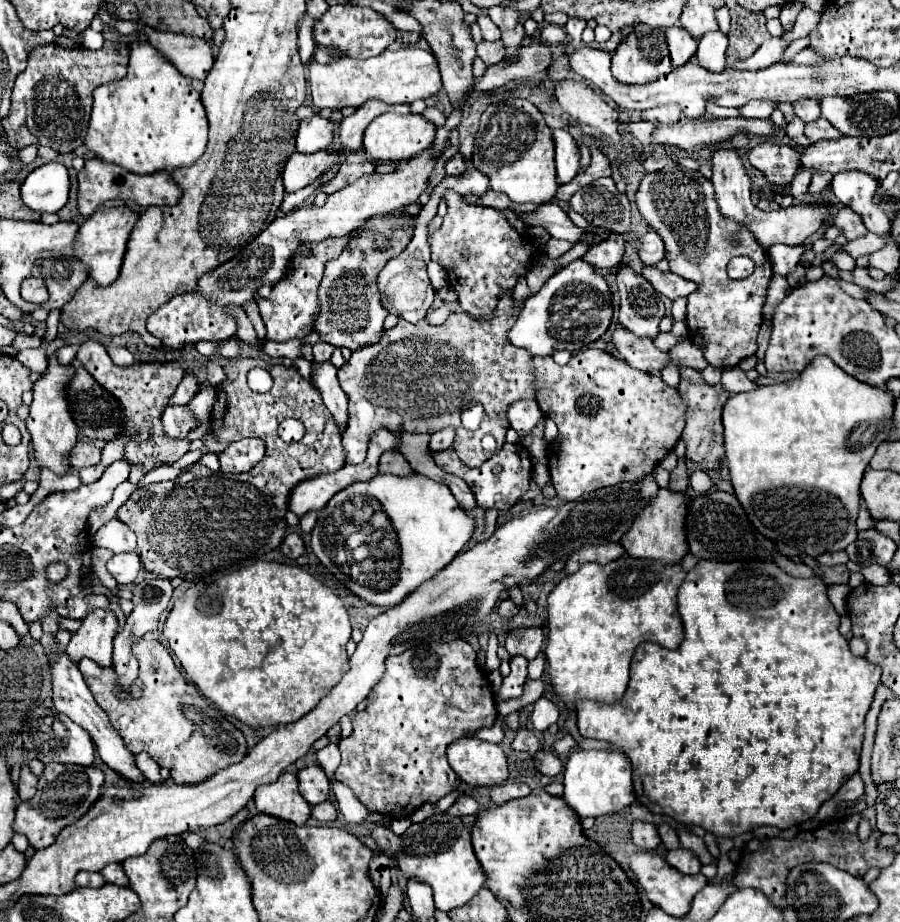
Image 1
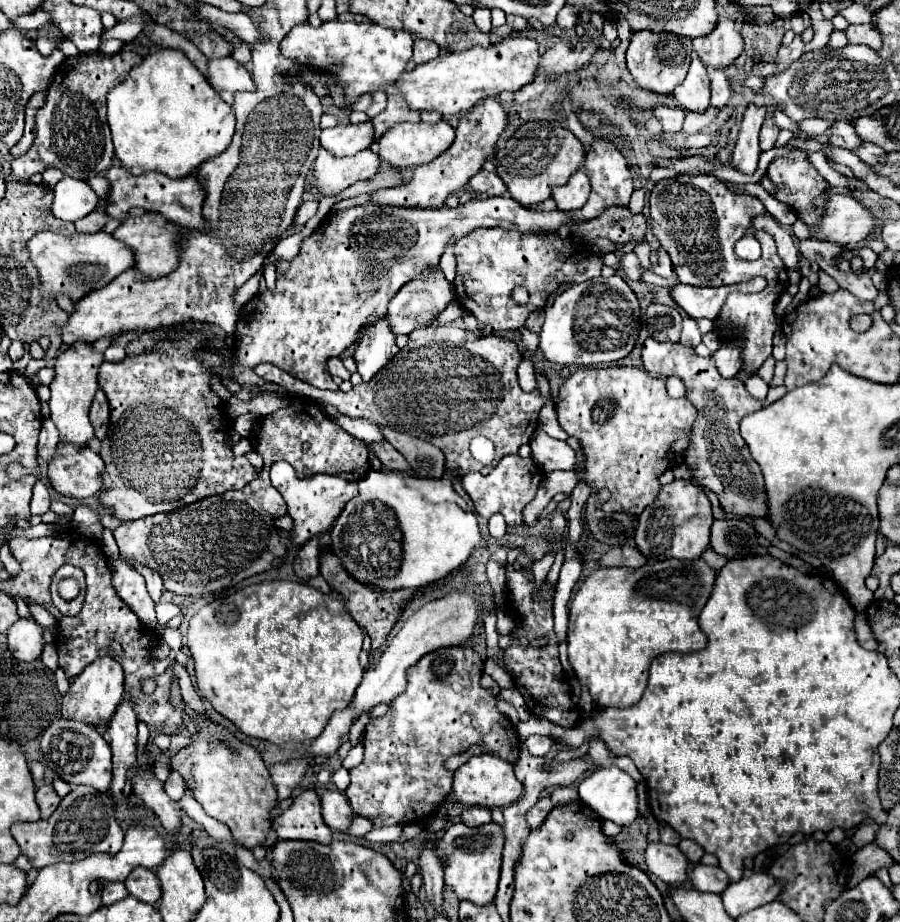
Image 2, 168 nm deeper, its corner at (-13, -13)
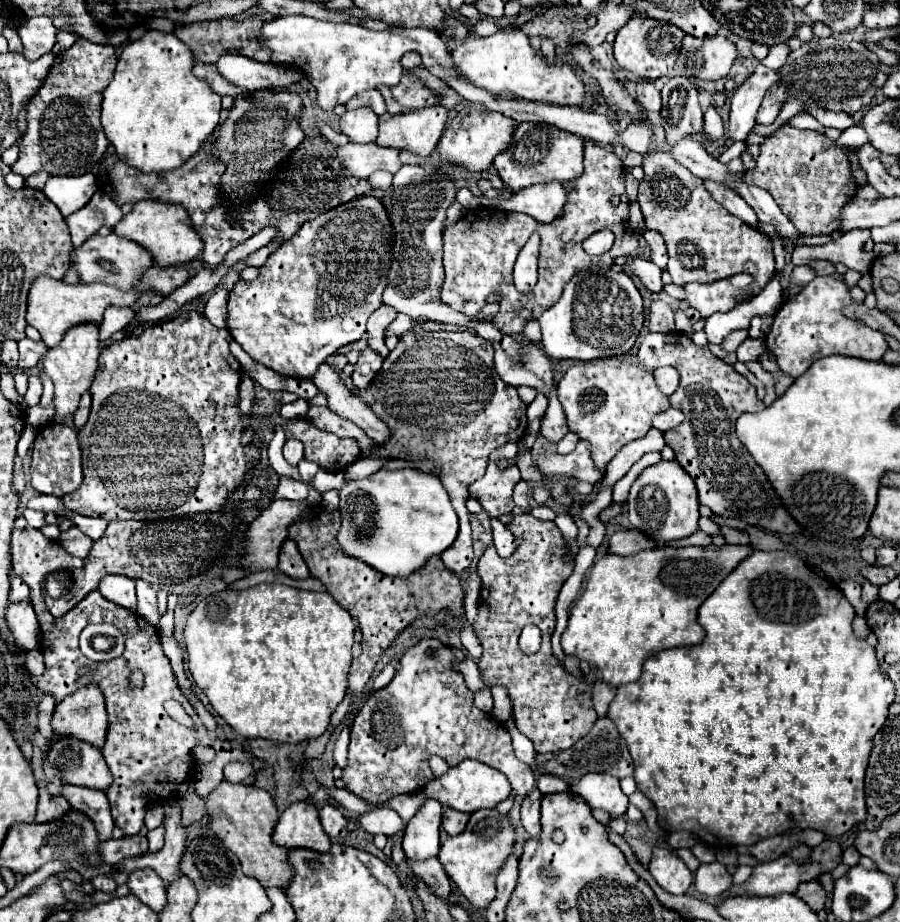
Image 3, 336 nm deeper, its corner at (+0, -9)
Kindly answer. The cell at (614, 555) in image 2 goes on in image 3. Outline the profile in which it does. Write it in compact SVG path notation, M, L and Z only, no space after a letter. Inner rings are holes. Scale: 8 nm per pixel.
M617 531L609 539L609 555L621 555L621 557L631 557L637 555L639 551L653 549L655 543L645 537L641 531Z

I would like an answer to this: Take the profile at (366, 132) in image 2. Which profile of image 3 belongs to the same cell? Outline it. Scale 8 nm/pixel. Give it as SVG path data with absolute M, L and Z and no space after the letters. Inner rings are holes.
M371 109L347 111L339 119L341 133L349 137L351 143L373 143L377 139L379 117Z

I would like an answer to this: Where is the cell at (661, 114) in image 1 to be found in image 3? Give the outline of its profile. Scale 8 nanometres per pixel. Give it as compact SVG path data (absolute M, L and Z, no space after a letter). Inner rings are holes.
M637 83L635 97L645 113L661 113L661 95L651 83Z

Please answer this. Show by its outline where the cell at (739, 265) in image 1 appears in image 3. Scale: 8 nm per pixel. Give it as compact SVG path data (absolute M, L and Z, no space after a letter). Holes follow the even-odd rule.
M739 273L727 279L713 281L713 283L687 283L685 289L685 299L693 309L701 313L701 317L709 317L717 311L729 311L737 305L737 291L747 287L753 281L751 275Z

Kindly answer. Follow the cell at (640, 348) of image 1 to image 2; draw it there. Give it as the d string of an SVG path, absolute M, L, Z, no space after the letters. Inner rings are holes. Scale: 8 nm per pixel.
M648 337L642 345L642 361L644 369L652 375L680 375L686 383L686 399L698 409L690 433L690 447L684 451L684 461L692 467L694 479L716 493L724 511L766 519L770 511L764 477L758 463L752 459L746 441L738 433L742 417L766 407L766 401L754 399L740 379L722 377L710 357L700 357L694 349L680 343L660 343Z

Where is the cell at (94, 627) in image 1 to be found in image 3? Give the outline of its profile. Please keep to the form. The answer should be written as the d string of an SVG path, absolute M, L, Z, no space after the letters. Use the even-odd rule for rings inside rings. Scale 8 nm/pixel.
M89 683L83 689L77 689L73 695L67 695L55 705L51 719L53 731L59 735L73 735L95 747L101 747L107 733L103 699L105 697L101 697L99 683Z

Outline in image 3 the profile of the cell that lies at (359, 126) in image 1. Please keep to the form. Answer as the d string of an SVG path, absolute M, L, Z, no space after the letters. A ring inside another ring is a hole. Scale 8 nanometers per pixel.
M405 75L399 85L391 87L391 93L393 93L393 99L399 101L403 107L409 107L409 109L417 109L417 107L429 107L429 105L435 105L439 99L435 97L433 91L429 91L417 77L413 75Z

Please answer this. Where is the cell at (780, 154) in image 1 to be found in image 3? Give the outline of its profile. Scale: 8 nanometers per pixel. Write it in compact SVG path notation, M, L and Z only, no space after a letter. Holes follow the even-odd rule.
M789 125L777 129L765 139L755 169L747 171L747 181L769 191L801 235L833 233L837 229L839 209L857 189L843 147L833 145L817 131L801 131Z

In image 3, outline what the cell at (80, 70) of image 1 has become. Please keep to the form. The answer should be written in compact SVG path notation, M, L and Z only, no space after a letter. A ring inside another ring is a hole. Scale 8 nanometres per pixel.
M79 39L73 47L63 51L55 57L55 63L41 85L41 89L33 95L33 99L27 105L27 131L19 139L19 159L15 165L11 165L11 171L29 177L37 171L47 171L49 175L85 175L91 171L91 167L103 157L103 153L109 147L109 141L101 127L101 99L103 89L111 83L115 73L117 55L111 45L97 45L87 39Z

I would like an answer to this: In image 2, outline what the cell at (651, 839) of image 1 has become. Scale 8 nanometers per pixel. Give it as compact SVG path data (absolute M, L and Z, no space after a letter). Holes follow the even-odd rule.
M650 843L646 849L646 865L650 873L654 873L672 889L680 889L688 879L690 863L686 855L674 845Z

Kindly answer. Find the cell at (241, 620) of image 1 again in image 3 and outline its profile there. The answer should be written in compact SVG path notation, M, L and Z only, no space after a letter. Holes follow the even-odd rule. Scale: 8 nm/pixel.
M261 583L243 591L235 589L225 589L213 595L207 595L201 599L191 615L187 617L187 625L183 629L183 639L187 647L187 659L189 659L189 673L193 677L195 687L207 695L211 707L215 713L233 727L243 737L263 737L263 739L273 739L273 741L287 741L287 743L301 743L305 739L317 739L319 735L325 733L329 725L329 717L335 711L335 707L343 701L345 691L347 691L347 673L351 665L351 645L353 645L353 633L355 633L355 623L349 613L345 613L335 599L329 593L315 593L315 591L301 591L293 589L287 585L279 583Z

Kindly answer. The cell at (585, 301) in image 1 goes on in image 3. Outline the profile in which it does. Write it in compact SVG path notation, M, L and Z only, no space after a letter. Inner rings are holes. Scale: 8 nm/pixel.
M601 269L601 273L595 273L593 283L591 275L587 279L581 275L573 277L563 289L561 299L537 321L543 333L543 351L551 359L591 361L599 357L615 357L633 347L643 327L643 301L629 275Z

